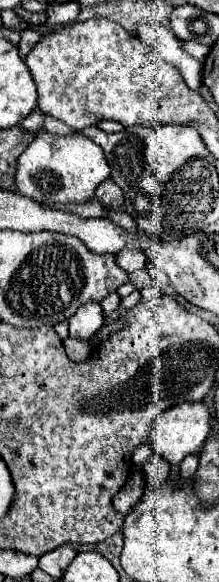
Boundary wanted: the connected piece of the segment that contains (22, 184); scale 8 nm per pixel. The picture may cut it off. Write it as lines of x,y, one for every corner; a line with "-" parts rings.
40,130
18,158
16,186
20,194
44,204
84,204
92,200
100,182
110,178
110,166
102,150
82,134
56,136

